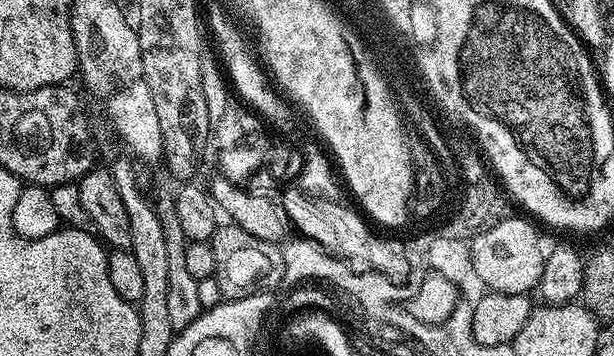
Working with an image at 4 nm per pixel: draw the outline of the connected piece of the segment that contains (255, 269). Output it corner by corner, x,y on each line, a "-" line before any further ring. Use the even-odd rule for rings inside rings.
221,225
215,230
215,235
209,242
213,249
213,257
217,261
213,277
217,281
217,285
221,285
224,300
244,299
250,295
271,293
274,292
275,286
279,287
282,284
285,255
283,251
279,252
280,244
261,241
261,237
253,237
253,233
245,233
245,229
234,225

